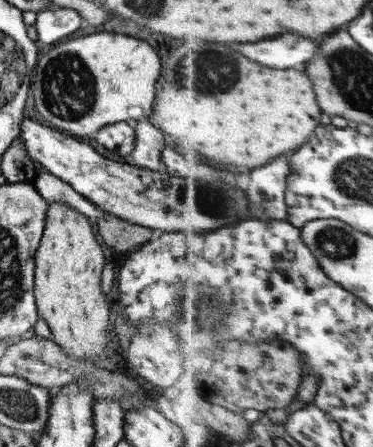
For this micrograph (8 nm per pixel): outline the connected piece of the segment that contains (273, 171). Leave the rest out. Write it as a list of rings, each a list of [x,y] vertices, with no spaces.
[[[291,153],[274,159],[268,167],[251,171],[249,185],[245,190],[250,201],[254,220],[270,221],[288,219],[285,192],[290,176],[289,157]]]

